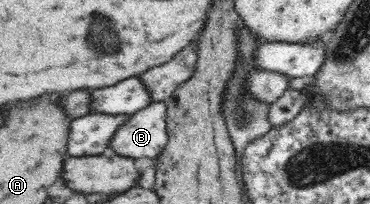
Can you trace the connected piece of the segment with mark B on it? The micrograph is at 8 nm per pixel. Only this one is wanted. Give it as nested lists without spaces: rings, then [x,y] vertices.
[[[164,101],[135,111],[115,130],[107,147],[128,159],[157,158],[167,144],[166,112]]]

